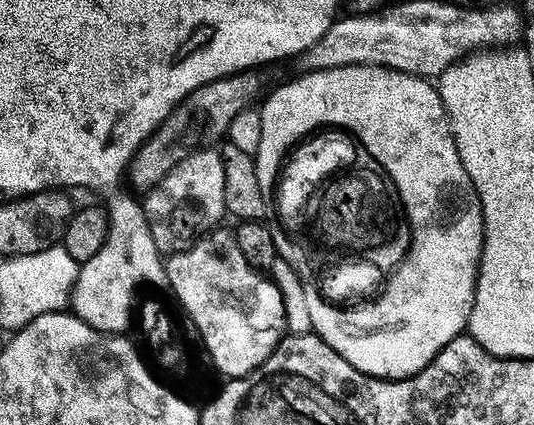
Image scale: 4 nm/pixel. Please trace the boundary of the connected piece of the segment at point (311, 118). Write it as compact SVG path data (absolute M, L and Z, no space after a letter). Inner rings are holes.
M338 65L337 68L305 72L294 79L297 80L281 88L273 87L259 105L262 142L258 142L255 158L258 182L264 197L271 187L272 173L275 172L276 161L280 159L280 152L292 144L292 140L296 140L304 128L312 128L312 124L320 124L320 120L340 120L340 124L356 124L356 132L364 136L372 152L376 152L376 156L388 164L388 172L396 176L396 184L400 184L400 192L404 192L404 204L408 204L408 212L412 212L412 226L416 235L400 265L384 281L384 297L376 300L376 304L368 304L368 308L356 308L356 312L336 312L336 308L328 308L328 304L316 296L311 278L301 271L299 275L310 310L311 331L322 337L338 354L342 354L350 366L362 370L367 376L413 376L422 371L455 336L465 331L476 293L476 268L480 264L480 251L484 245L480 199L466 174L466 166L462 166L440 93L423 76L384 68L382 65Z

